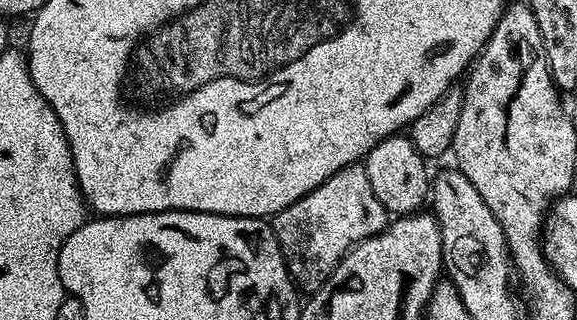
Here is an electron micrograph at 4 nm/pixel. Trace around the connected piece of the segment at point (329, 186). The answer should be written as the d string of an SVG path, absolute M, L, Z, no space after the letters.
M364 165L344 166L335 176L323 178L319 188L307 192L295 204L272 215L271 225L293 285L301 292L318 290L332 276L341 259L365 238L386 229L387 211L371 192Z

